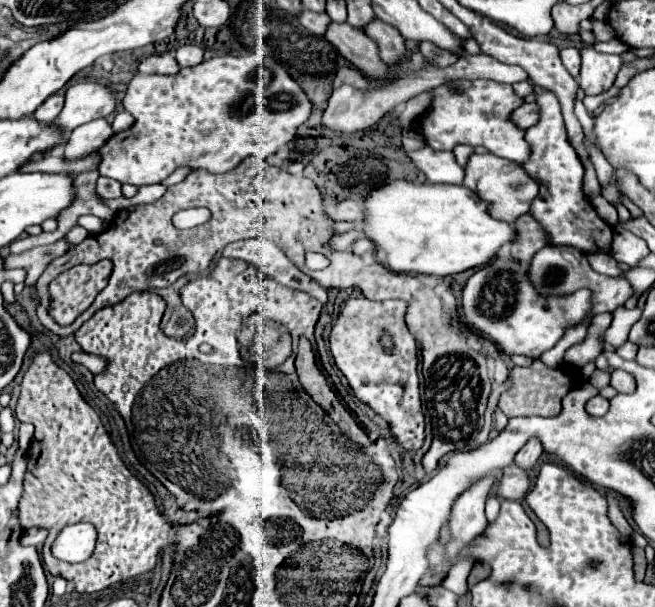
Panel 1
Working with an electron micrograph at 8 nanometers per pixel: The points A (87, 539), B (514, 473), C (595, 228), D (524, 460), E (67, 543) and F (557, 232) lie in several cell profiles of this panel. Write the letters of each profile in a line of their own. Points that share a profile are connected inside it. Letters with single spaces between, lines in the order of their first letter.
A E
B
C F
D

